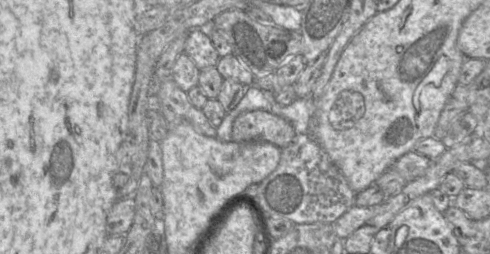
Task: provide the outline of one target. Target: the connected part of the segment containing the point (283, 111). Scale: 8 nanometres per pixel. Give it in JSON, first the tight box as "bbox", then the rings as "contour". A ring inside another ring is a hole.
{"bbox":[263,90,313,134],"contour":[[[263,90],[263,95],[270,103],[270,113],[288,120],[296,134],[307,134],[310,131],[310,118],[313,114],[313,102],[310,97],[296,98],[291,104],[282,106],[275,101],[275,93]]]}

